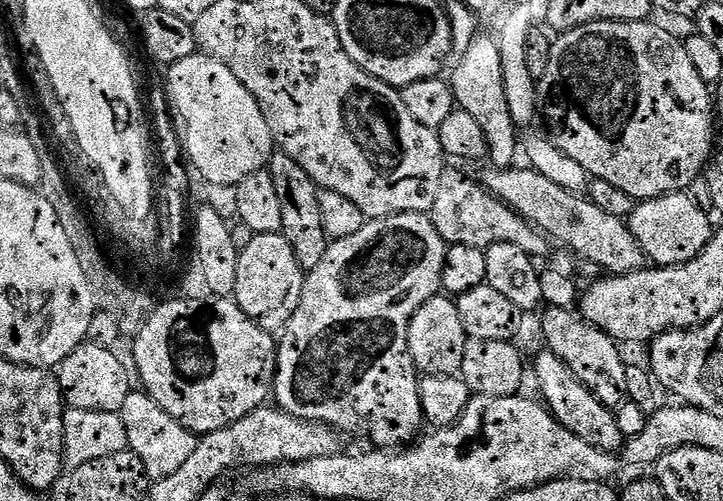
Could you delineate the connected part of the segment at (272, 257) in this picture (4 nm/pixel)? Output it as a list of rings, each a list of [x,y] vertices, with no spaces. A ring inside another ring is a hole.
[[[275,232],[261,236],[253,235],[251,239],[239,249],[232,291],[236,305],[248,317],[257,322],[268,322],[264,320],[270,319],[271,316],[283,317],[290,306],[299,300],[305,273],[298,258],[294,258],[294,252],[290,250],[290,244],[286,242],[283,234]]]

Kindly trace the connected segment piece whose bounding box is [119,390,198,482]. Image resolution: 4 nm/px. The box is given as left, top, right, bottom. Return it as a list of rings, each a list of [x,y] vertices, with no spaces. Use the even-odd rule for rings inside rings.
[[[143,390],[129,391],[119,413],[126,426],[128,448],[142,462],[145,477],[149,481],[155,482],[169,472],[178,470],[178,466],[182,466],[182,462],[186,462],[186,458],[190,458],[196,449],[197,437],[178,421],[172,420],[170,414],[166,414],[166,410],[162,410],[162,406],[158,406],[158,402],[151,400]]]

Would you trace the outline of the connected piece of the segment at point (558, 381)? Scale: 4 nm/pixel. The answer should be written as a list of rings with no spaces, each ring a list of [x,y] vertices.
[[[541,350],[536,356],[536,384],[540,387],[543,403],[555,420],[570,434],[582,438],[590,446],[600,449],[601,452],[615,453],[625,443],[626,437],[619,429],[616,413],[609,405],[598,402],[570,369],[562,363],[553,352]]]

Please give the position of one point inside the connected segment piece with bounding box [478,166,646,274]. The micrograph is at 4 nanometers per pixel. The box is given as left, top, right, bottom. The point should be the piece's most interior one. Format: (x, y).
(604, 239)

